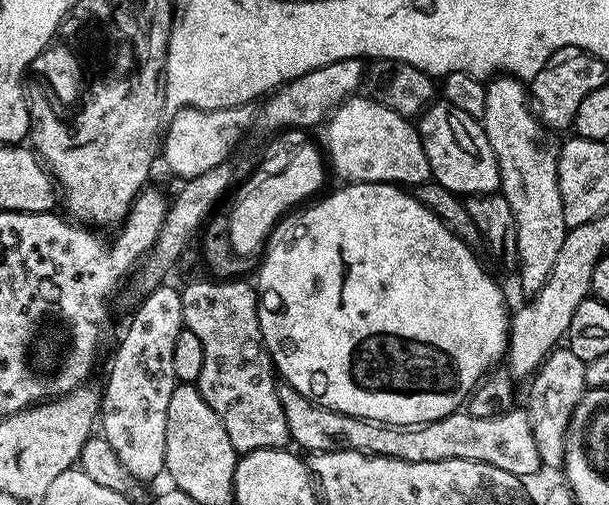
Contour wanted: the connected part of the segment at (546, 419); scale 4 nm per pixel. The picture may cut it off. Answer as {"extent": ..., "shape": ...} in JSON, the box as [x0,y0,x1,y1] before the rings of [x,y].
{"extent":[527,346,587,469],"shape":[[[558,346],[545,357],[540,368],[533,373],[529,384],[527,411],[531,430],[535,434],[535,446],[539,446],[542,465],[560,469],[565,459],[565,431],[579,398],[587,390],[585,386],[586,361],[575,358],[567,346]]]}

